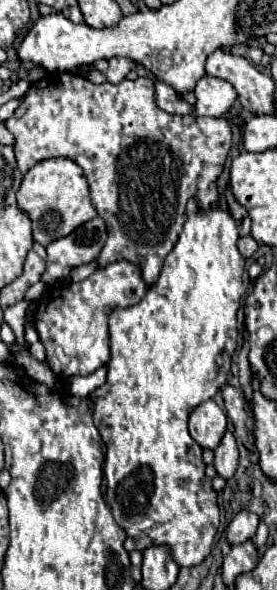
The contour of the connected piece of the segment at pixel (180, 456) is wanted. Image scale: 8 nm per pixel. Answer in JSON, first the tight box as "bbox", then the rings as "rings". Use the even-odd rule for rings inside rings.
{"bbox":[89,200,245,566],"rings":[[[191,200],[187,204],[187,220],[183,224],[183,232],[179,234],[179,242],[175,244],[175,248],[169,252],[169,256],[163,262],[159,280],[155,282],[155,286],[151,286],[145,294],[145,298],[135,304],[129,306],[125,310],[117,308],[111,312],[109,316],[109,346],[111,346],[111,360],[107,364],[107,382],[99,388],[93,390],[89,394],[89,400],[95,404],[93,410],[93,422],[101,434],[101,440],[105,444],[105,464],[103,464],[103,474],[105,474],[105,482],[107,482],[107,490],[105,490],[105,498],[107,504],[113,512],[115,522],[125,530],[127,538],[125,540],[125,548],[127,550],[147,550],[151,546],[169,546],[171,548],[171,558],[177,562],[177,566],[197,566],[201,564],[209,552],[211,552],[211,544],[213,538],[217,534],[219,528],[219,506],[217,506],[217,492],[211,486],[211,480],[205,476],[205,462],[201,458],[203,448],[189,436],[187,430],[187,418],[191,414],[193,408],[197,408],[203,400],[209,400],[219,392],[219,388],[225,384],[227,372],[229,372],[229,364],[231,364],[231,354],[237,348],[237,310],[239,310],[239,302],[241,296],[245,292],[241,274],[243,274],[243,256],[237,250],[237,240],[239,240],[239,222],[233,220],[233,216],[227,212],[227,208],[223,206],[213,206],[211,210],[199,210],[197,200]]]}

